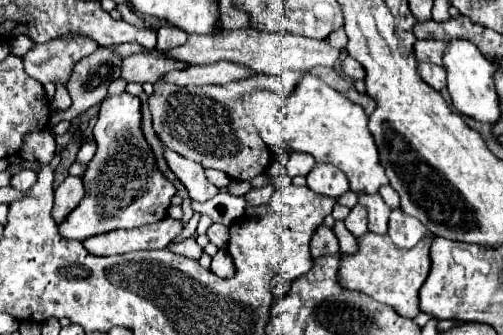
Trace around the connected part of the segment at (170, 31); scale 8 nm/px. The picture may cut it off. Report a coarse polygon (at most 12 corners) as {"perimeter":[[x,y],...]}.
{"perimeter":[[172,27],[158,29],[156,47],[168,51],[186,43],[188,33]]}

